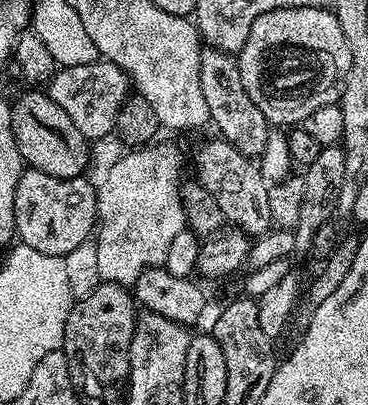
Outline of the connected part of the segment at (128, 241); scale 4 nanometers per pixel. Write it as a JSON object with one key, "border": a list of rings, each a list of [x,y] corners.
{"border":[[[169,143],[129,149],[95,187],[95,219],[99,226],[95,242],[99,253],[99,273],[107,283],[133,285],[144,271],[161,267],[167,248],[179,232],[186,230],[181,207],[181,151]]]}

